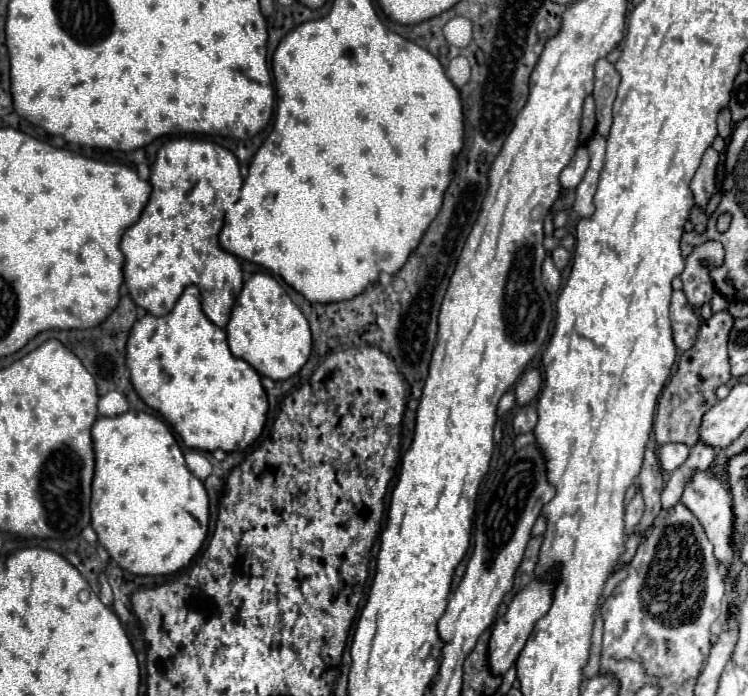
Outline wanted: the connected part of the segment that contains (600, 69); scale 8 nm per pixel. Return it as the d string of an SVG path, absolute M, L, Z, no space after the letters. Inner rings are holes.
M600 59L596 63L592 97L596 101L596 131L604 137L608 137L612 125L612 105L616 99L618 83L620 83L620 75L614 69L614 65L608 63L606 59Z

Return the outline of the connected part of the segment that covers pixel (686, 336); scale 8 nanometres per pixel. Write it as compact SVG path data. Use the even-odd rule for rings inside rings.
M684 291L672 293L672 305L670 305L670 321L674 331L674 343L680 351L688 351L696 343L696 335L700 329L700 319L694 313L694 309L688 305L688 299Z

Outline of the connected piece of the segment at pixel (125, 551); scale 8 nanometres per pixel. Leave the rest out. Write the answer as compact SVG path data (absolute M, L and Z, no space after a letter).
M126 411L116 417L98 417L92 425L91 437L96 471L90 525L96 529L100 545L122 569L134 575L172 575L184 569L200 551L208 533L208 495L204 483L188 471L180 445L168 425L156 415Z

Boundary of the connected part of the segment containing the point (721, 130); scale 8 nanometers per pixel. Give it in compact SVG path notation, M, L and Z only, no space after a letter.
M722 109L718 115L718 135L722 139L728 139L732 133L732 119L730 119L730 111Z

